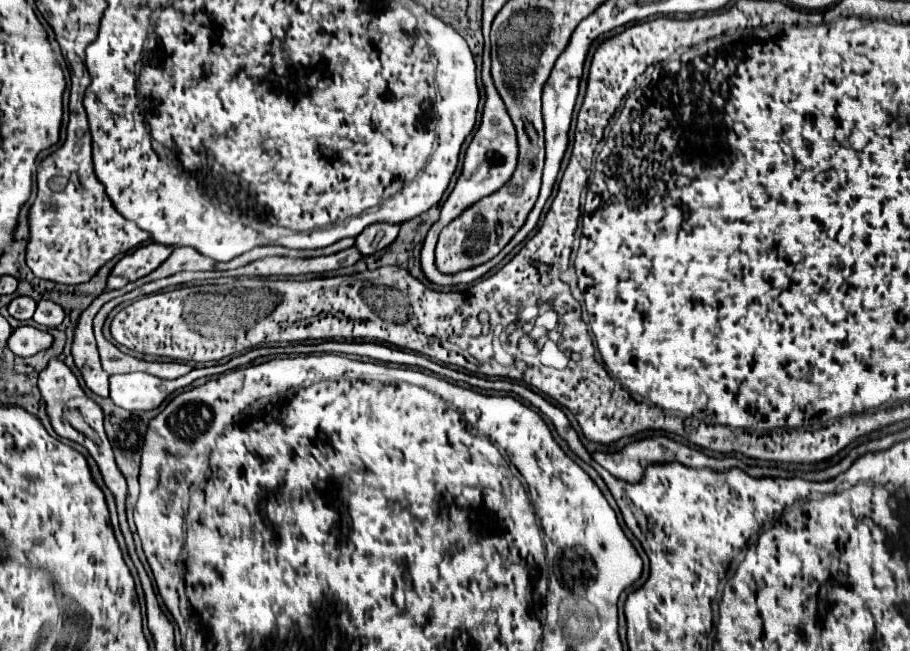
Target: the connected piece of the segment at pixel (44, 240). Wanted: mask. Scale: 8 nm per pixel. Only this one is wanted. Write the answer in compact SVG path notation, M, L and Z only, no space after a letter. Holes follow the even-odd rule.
M83 70L81 78L73 76L72 84L67 142L57 152L47 156L39 166L39 194L29 212L31 238L27 244L27 266L33 270L33 274L37 278L69 286L89 282L105 262L109 262L117 254L129 252L131 248L151 238L133 222L119 216L111 200L107 200L103 184L99 184L93 172L91 136L87 126L87 114L83 108L83 94L91 84L89 74ZM55 174L57 192L53 186ZM71 174L79 176L79 184L71 180Z

